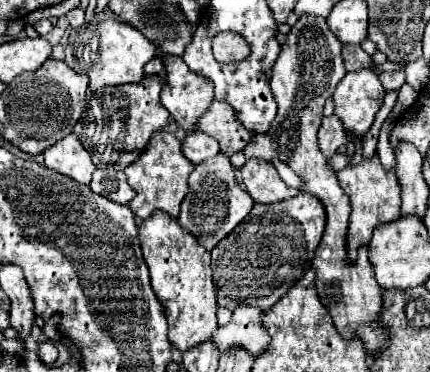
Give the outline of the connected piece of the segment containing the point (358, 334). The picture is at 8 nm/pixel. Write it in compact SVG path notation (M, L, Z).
M301 16L297 24L287 34L285 46L281 46L281 54L273 64L271 90L279 104L277 118L273 120L267 134L259 134L243 148L245 158L261 158L261 160L281 160L297 176L305 180L303 192L315 194L325 210L327 210L327 226L321 238L321 244L313 258L315 268L315 288L321 304L333 318L335 328L341 332L345 340L361 340L363 348L369 356L377 356L385 348L389 348L389 330L381 324L381 308L383 308L383 288L377 284L373 276L373 266L367 260L367 248L359 250L357 262L351 264L347 260L345 236L349 224L349 196L341 190L335 172L327 166L327 158L321 156L317 148L317 130L321 126L321 110L327 98L333 96L335 86L347 74L341 58L341 42L329 30L325 18L319 16Z

